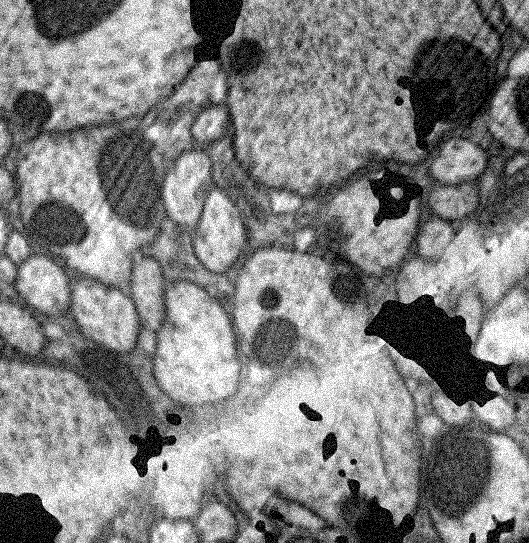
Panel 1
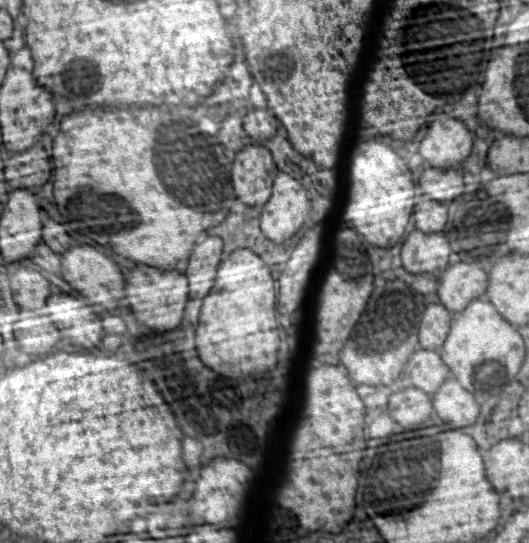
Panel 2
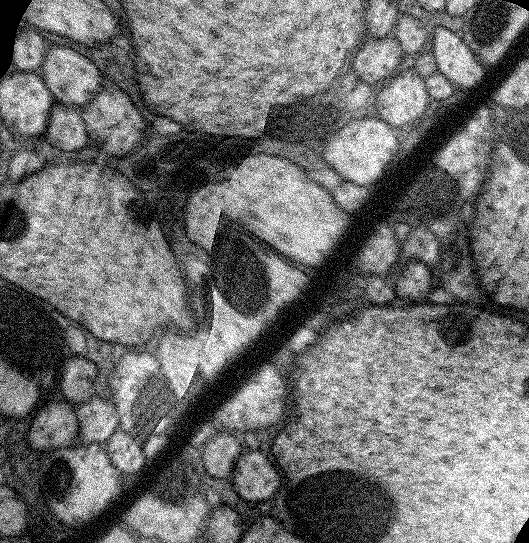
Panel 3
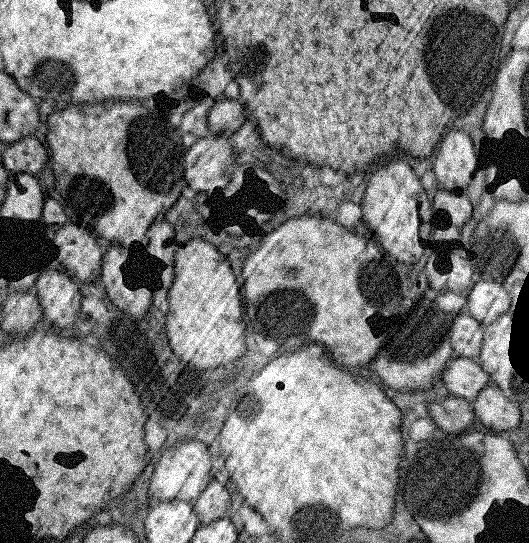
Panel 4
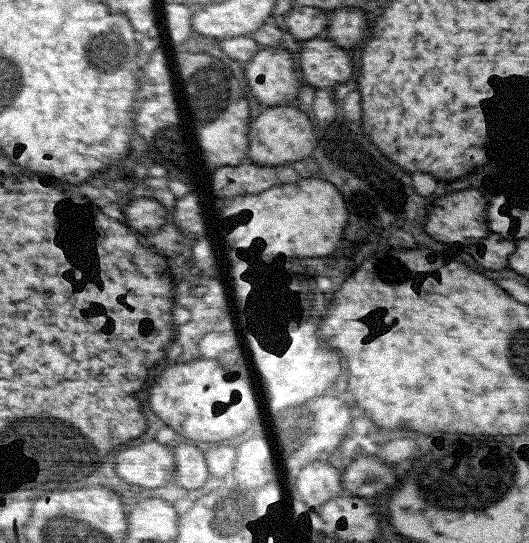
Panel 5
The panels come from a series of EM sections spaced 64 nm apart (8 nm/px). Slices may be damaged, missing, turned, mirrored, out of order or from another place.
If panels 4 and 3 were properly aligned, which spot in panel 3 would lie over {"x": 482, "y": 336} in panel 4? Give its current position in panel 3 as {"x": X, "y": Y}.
{"x": 117, "y": 468}

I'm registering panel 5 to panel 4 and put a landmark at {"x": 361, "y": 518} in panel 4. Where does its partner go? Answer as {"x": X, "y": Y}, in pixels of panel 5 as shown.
{"x": 521, "y": 402}

